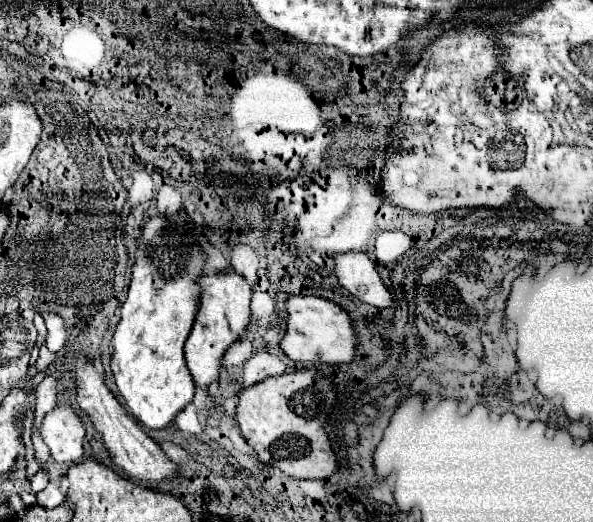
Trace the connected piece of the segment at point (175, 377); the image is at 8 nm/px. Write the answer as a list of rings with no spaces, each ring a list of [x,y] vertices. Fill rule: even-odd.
[[[164,216],[148,220],[140,238],[142,246],[138,246],[136,250],[136,264],[132,266],[132,282],[128,298],[122,304],[122,316],[116,334],[112,338],[114,350],[112,350],[110,368],[114,372],[118,394],[128,414],[132,414],[148,430],[162,430],[172,422],[172,418],[180,410],[184,410],[192,402],[194,396],[194,382],[184,360],[184,342],[190,334],[198,310],[200,286],[196,284],[196,278],[202,276],[204,272],[204,258],[200,246],[202,238],[194,232],[192,222],[176,224],[172,222],[172,218]]]

